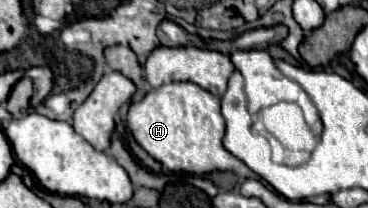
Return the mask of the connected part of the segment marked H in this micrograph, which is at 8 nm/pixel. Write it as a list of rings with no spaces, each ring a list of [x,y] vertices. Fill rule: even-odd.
[[[170,82],[150,90],[140,102],[130,104],[126,124],[136,142],[170,172],[204,176],[212,170],[230,170],[240,178],[258,178],[258,174],[222,146],[224,118],[220,98],[192,82]]]

